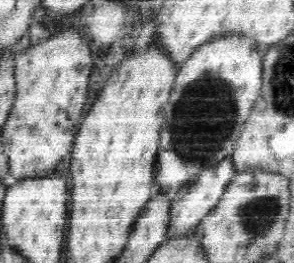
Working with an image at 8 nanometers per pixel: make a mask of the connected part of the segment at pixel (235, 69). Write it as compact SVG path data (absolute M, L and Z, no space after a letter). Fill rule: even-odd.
M219 32L212 40L197 46L179 67L173 90L165 108L165 124L161 127L159 152L157 153L156 188L173 194L183 182L193 180L205 164L217 164L225 156L231 156L243 124L259 95L262 93L264 54L266 46L244 32Z

